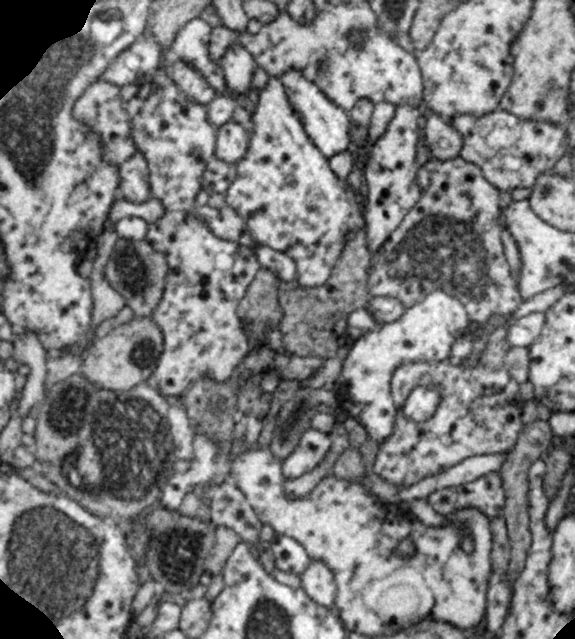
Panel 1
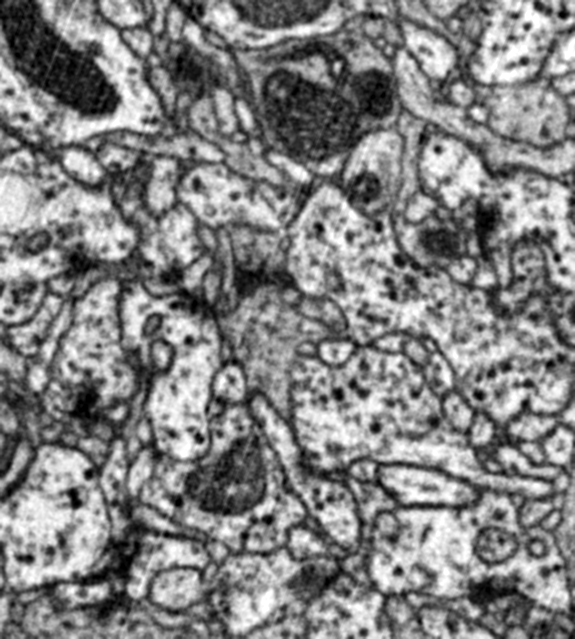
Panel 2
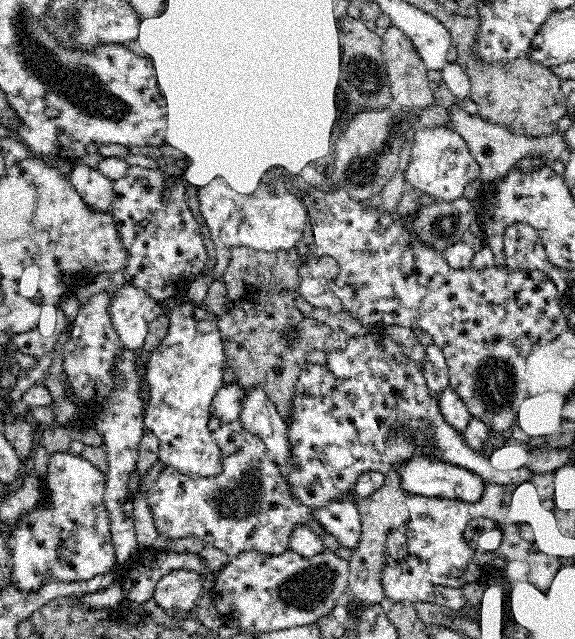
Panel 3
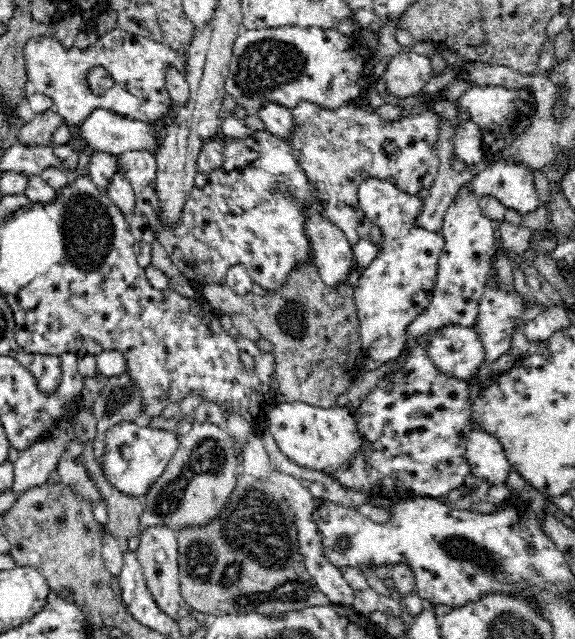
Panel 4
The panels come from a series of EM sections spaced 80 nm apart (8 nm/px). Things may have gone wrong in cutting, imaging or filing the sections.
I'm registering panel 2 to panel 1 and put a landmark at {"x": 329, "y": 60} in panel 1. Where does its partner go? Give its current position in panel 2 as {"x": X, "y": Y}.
{"x": 444, "y": 531}

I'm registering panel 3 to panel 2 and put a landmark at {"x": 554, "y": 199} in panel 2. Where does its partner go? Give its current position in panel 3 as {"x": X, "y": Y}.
{"x": 549, "y": 188}

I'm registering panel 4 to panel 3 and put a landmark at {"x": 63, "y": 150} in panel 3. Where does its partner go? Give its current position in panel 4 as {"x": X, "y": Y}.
{"x": 519, "y": 506}

